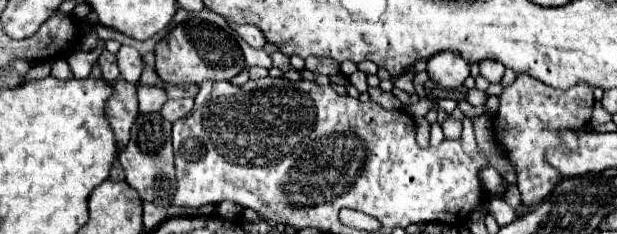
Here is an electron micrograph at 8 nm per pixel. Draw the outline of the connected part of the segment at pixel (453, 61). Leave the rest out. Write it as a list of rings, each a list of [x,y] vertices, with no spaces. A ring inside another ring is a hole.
[[[445,51],[427,61],[429,77],[443,89],[459,89],[471,73],[471,65],[457,53]]]

